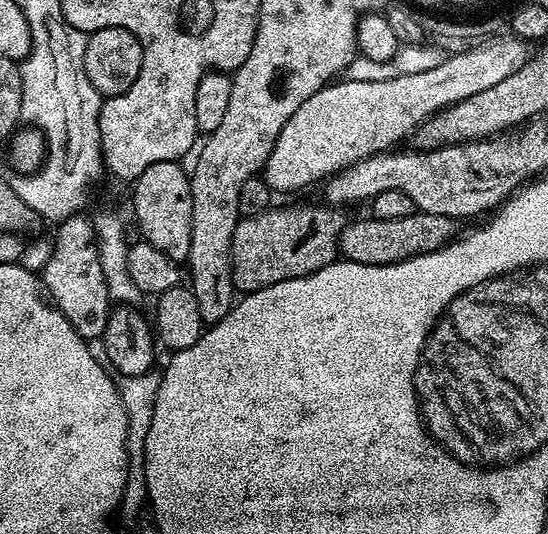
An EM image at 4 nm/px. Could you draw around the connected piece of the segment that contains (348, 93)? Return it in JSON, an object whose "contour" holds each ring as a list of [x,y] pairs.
{"contour":[[[504,38],[494,40],[492,44],[486,44],[477,50],[448,55],[440,59],[433,70],[425,70],[421,74],[395,75],[392,80],[357,82],[343,78],[344,80],[332,82],[305,102],[301,102],[301,106],[297,106],[295,113],[285,122],[285,126],[277,134],[273,150],[267,155],[261,178],[269,185],[272,193],[299,192],[310,184],[318,185],[326,181],[336,172],[345,170],[365,158],[394,149],[398,140],[405,139],[407,135],[408,139],[420,125],[443,109],[450,108],[465,98],[473,98],[473,94],[481,94],[481,90],[489,90],[489,86],[497,86],[497,82],[509,78],[509,74],[521,70],[521,66],[525,66],[529,58],[527,48],[528,45],[518,38]]]}

